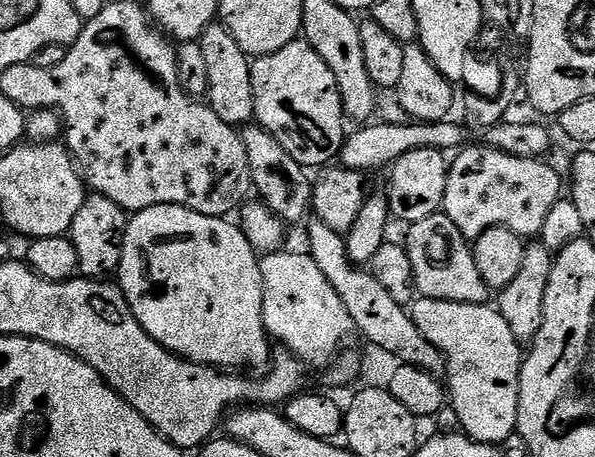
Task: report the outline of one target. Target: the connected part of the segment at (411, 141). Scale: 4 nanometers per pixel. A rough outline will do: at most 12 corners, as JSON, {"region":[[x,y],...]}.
{"region":[[452,121],[363,125],[343,140],[351,171],[390,168],[413,149],[455,153]]}

